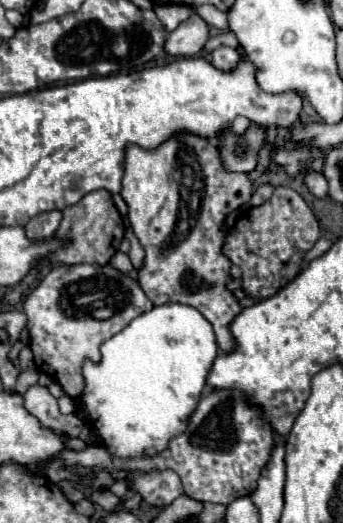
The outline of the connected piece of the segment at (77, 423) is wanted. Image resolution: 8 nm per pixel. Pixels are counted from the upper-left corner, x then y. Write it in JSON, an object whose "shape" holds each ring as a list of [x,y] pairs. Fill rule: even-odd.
{"shape":[[[31,385],[25,393],[25,409],[35,415],[45,427],[53,431],[63,431],[69,433],[71,437],[81,437],[88,445],[92,446],[100,440],[97,431],[90,425],[77,419],[75,413],[63,415],[57,407],[57,399],[49,393],[47,387],[43,385]]]}

